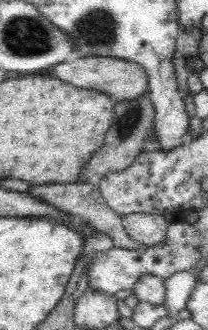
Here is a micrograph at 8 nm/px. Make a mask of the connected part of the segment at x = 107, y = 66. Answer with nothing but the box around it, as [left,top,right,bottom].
[53,57,148,102]

